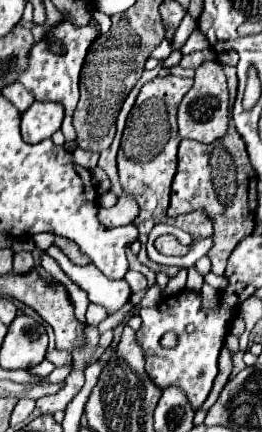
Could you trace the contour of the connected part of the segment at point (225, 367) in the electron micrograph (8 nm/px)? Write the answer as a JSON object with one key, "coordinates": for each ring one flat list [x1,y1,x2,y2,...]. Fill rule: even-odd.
{"coordinates":[[223,343,221,355,219,355,219,373,217,373,217,377,215,377,215,383,213,383,213,389,211,389,207,401,205,401,199,409,205,409,205,411,207,411,207,409,217,401,217,397,219,397,219,393,221,393,225,381,229,379,229,375,231,375,231,353,229,353,227,345]]}

